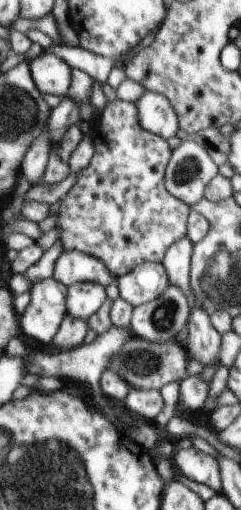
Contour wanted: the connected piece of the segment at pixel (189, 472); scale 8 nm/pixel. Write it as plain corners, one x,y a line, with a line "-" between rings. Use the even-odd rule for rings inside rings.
190,447
179,450
173,458
174,468
181,475
195,483
210,487
214,494
221,494
220,469
216,457

